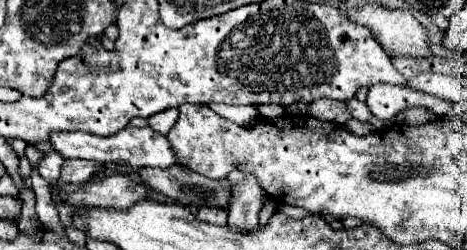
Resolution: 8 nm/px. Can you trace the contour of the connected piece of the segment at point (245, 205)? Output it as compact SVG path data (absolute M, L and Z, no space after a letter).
M235 171L235 175L229 175L227 179L239 187L239 195L235 195L235 203L231 203L229 211L229 229L235 233L257 231L257 215L265 203L265 191L259 189L253 175L243 171Z

